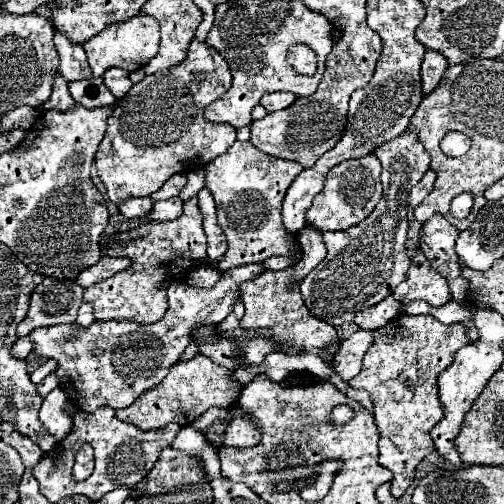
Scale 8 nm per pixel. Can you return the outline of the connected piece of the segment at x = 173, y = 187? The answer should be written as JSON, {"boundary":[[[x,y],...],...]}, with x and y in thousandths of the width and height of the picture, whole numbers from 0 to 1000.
{"boundary":[[[343,345],[343,349],[323,365],[323,373],[319,373],[315,381],[308,381],[300,393],[304,393],[304,397],[335,397],[335,393],[343,393],[343,389],[355,389],[363,365],[371,365],[371,349],[367,349],[367,345]]]}

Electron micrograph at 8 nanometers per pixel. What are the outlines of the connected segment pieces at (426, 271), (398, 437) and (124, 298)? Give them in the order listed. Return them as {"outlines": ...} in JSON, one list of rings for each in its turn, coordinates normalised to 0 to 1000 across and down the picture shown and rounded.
{"outlines":[[[[827,500],[819,508],[808,556],[780,571],[780,591],[796,603],[839,595],[859,611],[871,611],[895,595],[895,575],[887,556],[843,516],[835,500]]],[[[800,623],[776,635],[772,643],[764,643],[760,651],[740,655],[740,667],[744,667],[744,679],[720,710],[720,730],[692,758],[692,766],[728,774],[744,802],[744,841],[756,865],[752,921],[760,929],[772,929],[784,940],[776,956],[776,980],[780,988],[796,988],[823,948],[827,921],[843,909],[843,901],[863,893],[851,857],[879,829],[879,810],[867,786],[867,746],[899,718],[903,698],[931,683],[931,671],[927,671],[927,655],[915,643],[883,647],[859,627],[812,627],[812,623]]],[[[383,389],[383,393],[367,397],[367,417],[351,437],[288,440],[256,460],[236,464],[220,482],[218,492],[206,496],[206,502],[220,510],[252,510],[260,516],[260,526],[252,536],[232,540],[224,552],[204,556],[204,560],[181,567],[177,575],[169,575],[169,599],[185,603],[188,635],[264,635],[264,639],[280,639],[280,643],[300,643],[300,639],[319,635],[331,619],[331,563],[367,560],[375,548],[371,540],[403,528],[411,516],[411,500],[407,500],[411,476],[407,476],[399,440],[403,440],[403,425],[395,417],[395,393]]]]}

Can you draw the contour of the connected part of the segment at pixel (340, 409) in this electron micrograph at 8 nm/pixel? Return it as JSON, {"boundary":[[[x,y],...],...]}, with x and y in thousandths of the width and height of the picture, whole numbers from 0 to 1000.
{"boundary":[[[669,806],[665,813],[661,813],[661,821],[657,821],[657,837],[661,841],[685,841],[685,837],[692,837],[700,829],[700,813],[692,810],[692,806]]]}

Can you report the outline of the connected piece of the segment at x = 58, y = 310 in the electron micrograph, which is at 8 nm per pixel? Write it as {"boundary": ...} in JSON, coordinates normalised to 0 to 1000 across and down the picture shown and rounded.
{"boundary":[[[89,552],[65,579],[58,623],[38,643],[34,663],[54,667],[69,651],[97,651],[109,643],[145,643],[165,599],[165,571],[145,556]]]}

